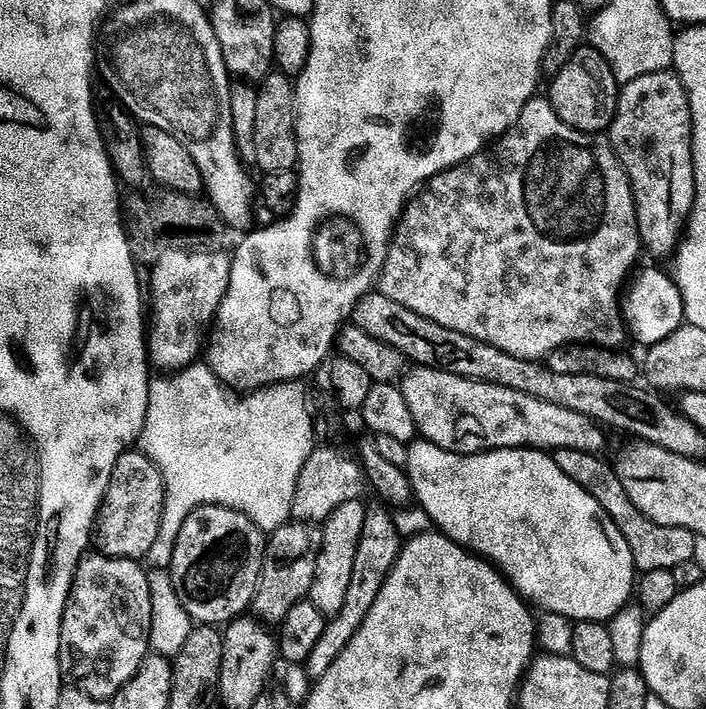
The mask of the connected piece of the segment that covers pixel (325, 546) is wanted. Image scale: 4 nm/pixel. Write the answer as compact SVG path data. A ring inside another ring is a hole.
M363 499L343 502L330 514L328 520L322 524L324 536L328 540L319 541L318 551L315 553L316 568L312 574L312 589L308 592L307 599L322 614L337 613L346 602L349 588L351 587L351 571L354 568L354 556L362 547L360 538L366 531L366 525L360 520L360 512L366 507Z

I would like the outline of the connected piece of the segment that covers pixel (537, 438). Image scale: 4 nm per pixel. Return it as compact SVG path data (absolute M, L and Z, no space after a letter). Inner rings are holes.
M416 366L403 377L402 391L406 402L410 402L410 414L414 414L417 433L427 443L447 452L475 454L481 449L494 448L565 448L603 453L606 432L595 420L574 414L574 410L562 410L562 406L542 402L518 390Z

